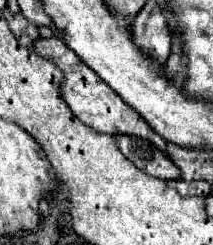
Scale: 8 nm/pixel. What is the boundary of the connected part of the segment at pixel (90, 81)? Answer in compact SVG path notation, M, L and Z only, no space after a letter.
M52 36L52 38L38 38L36 44L36 54L40 54L46 60L52 60L62 72L64 72L64 82L62 82L62 96L66 100L66 104L70 106L70 110L86 124L90 126L94 132L98 134L110 134L110 136L118 136L118 134L128 134L128 136L136 136L136 138L144 138L148 142L152 142L160 152L168 152L166 150L166 142L162 140L162 136L158 136L148 124L146 120L132 110L112 88L108 88L94 70L90 70L60 38Z

